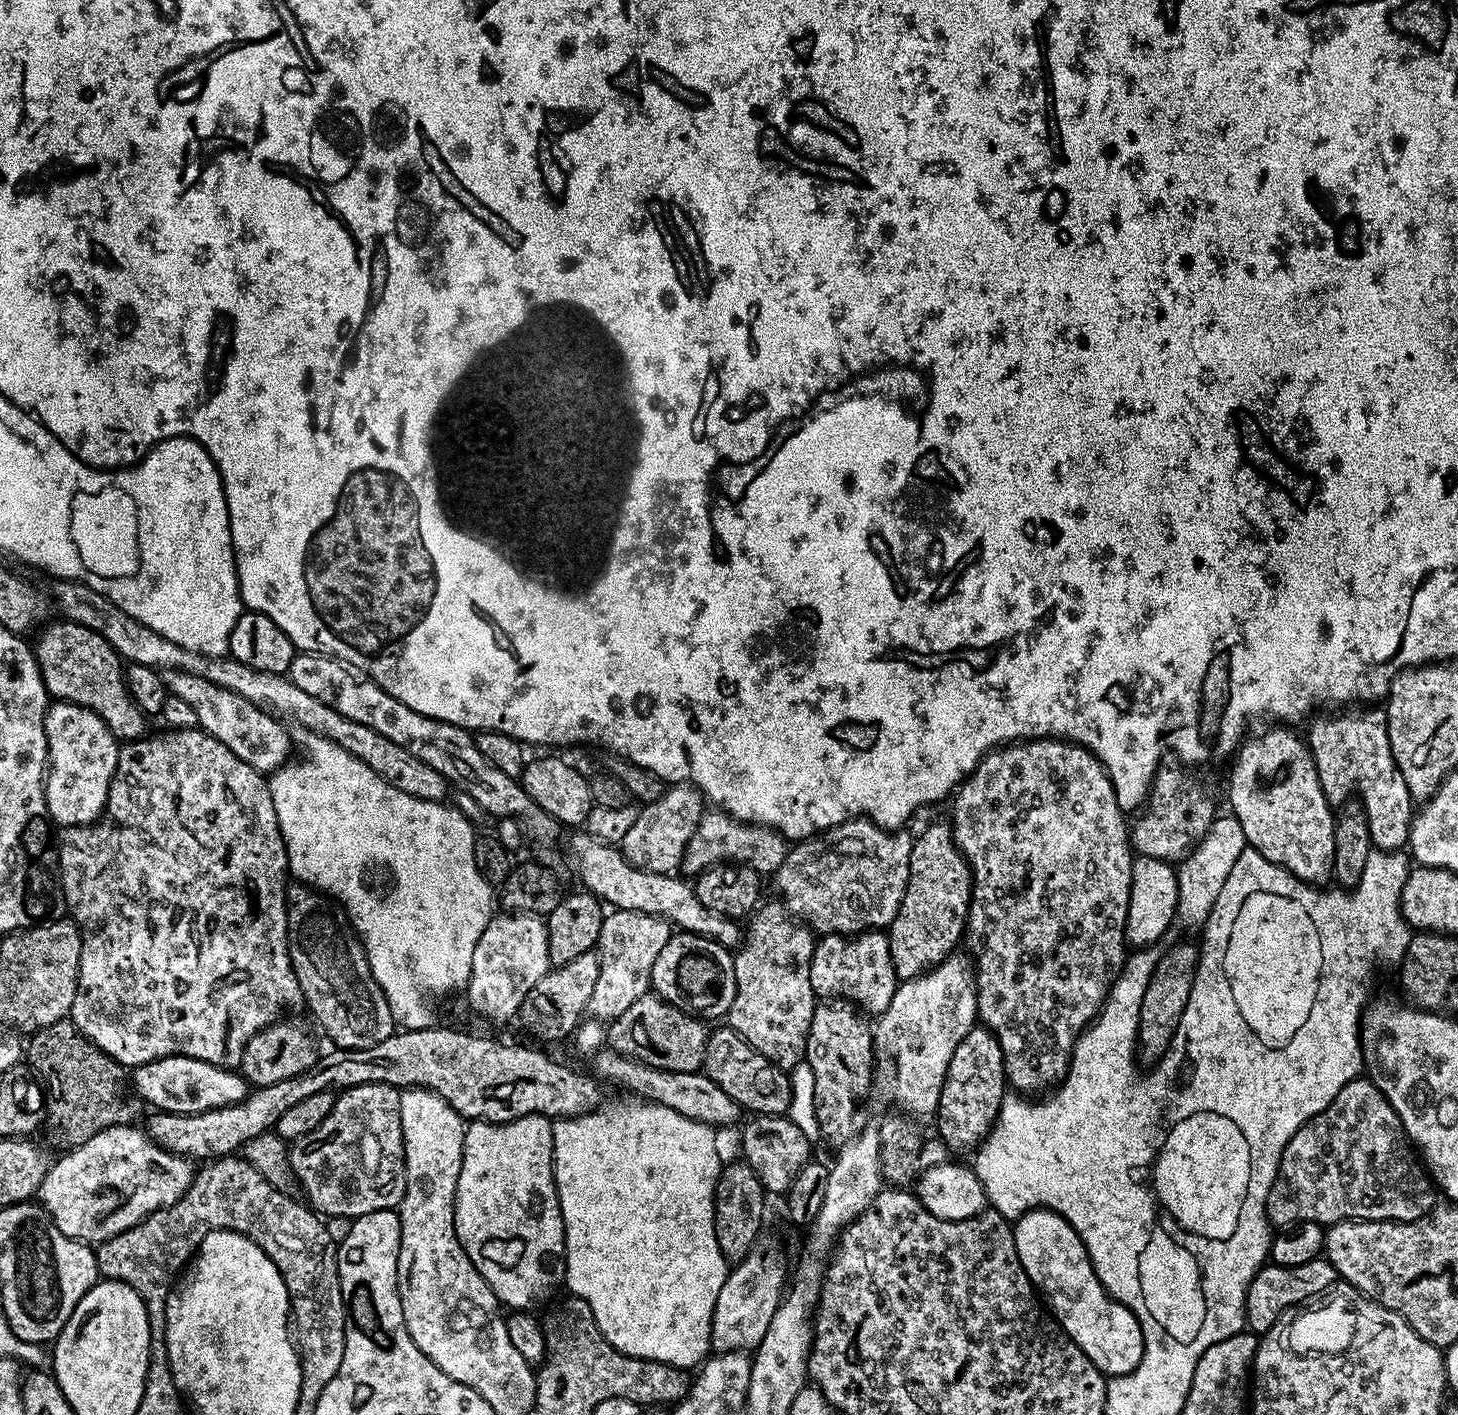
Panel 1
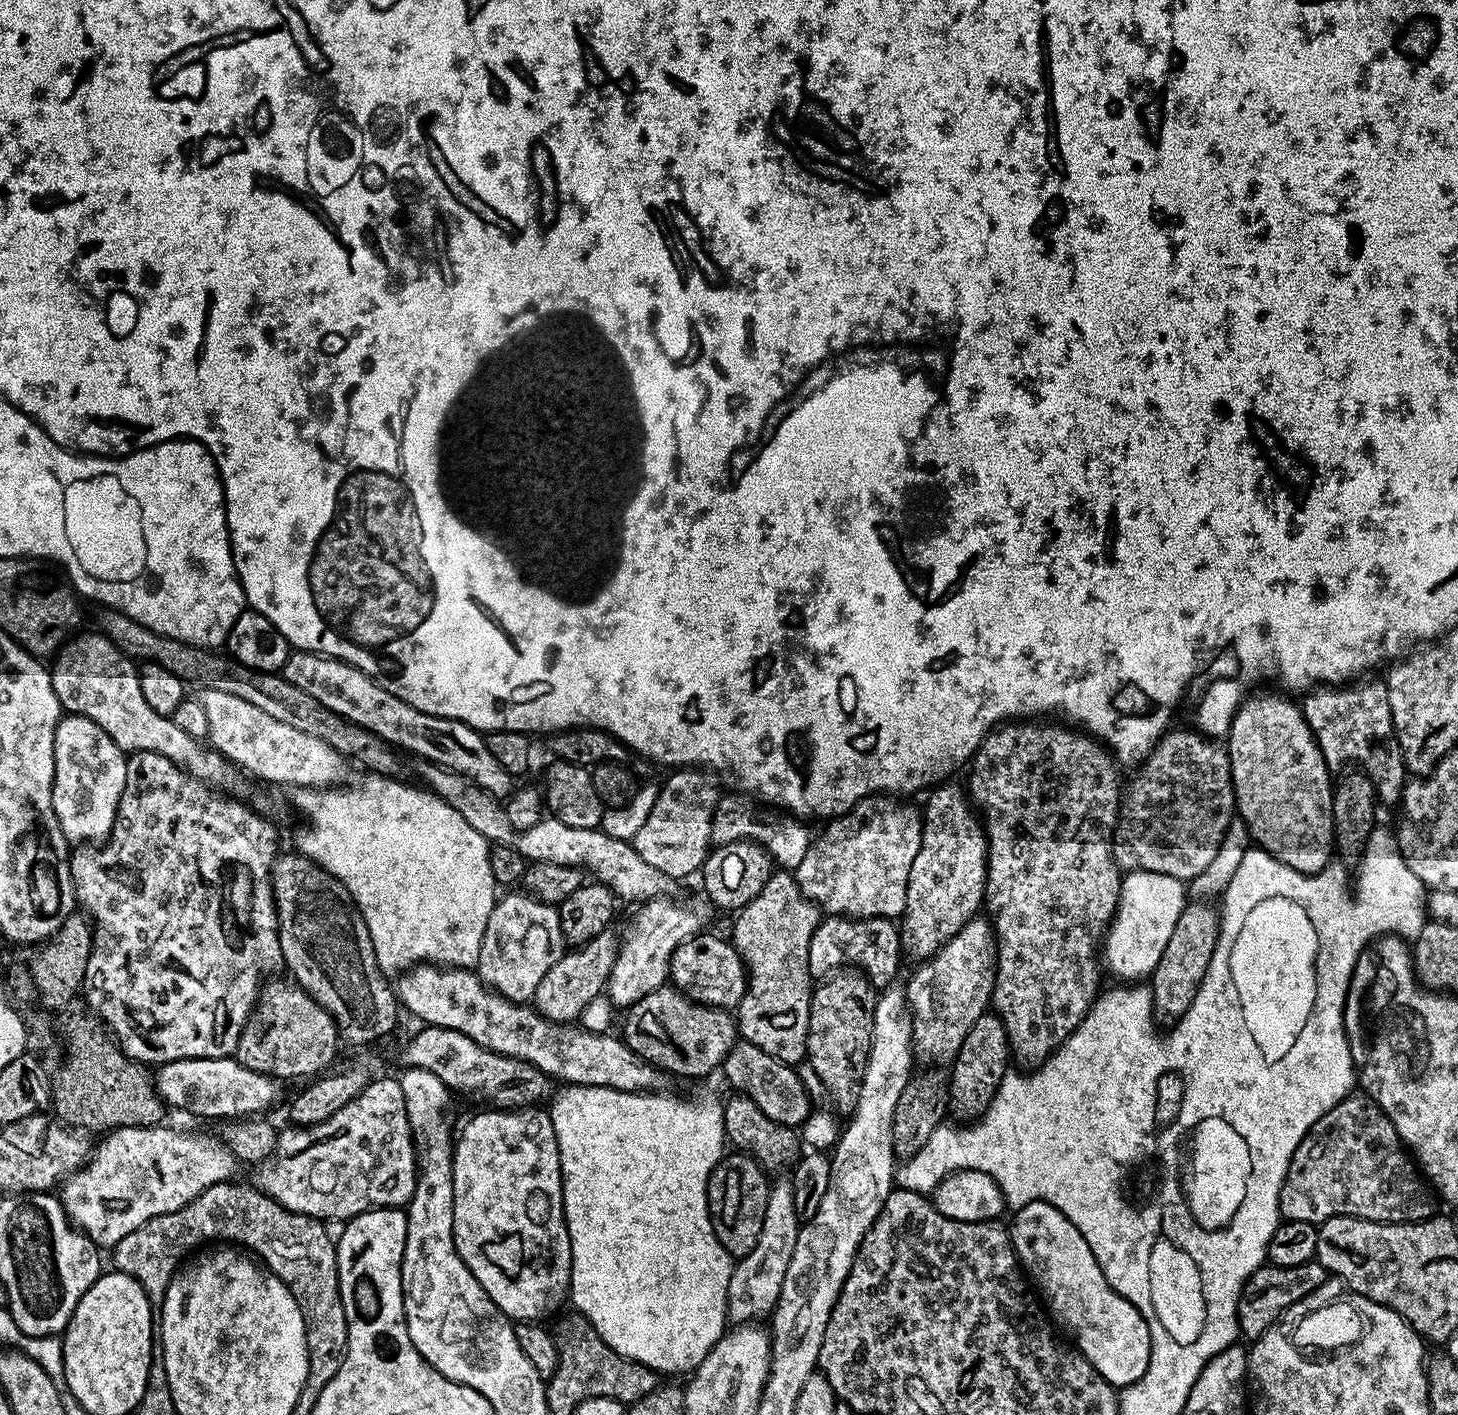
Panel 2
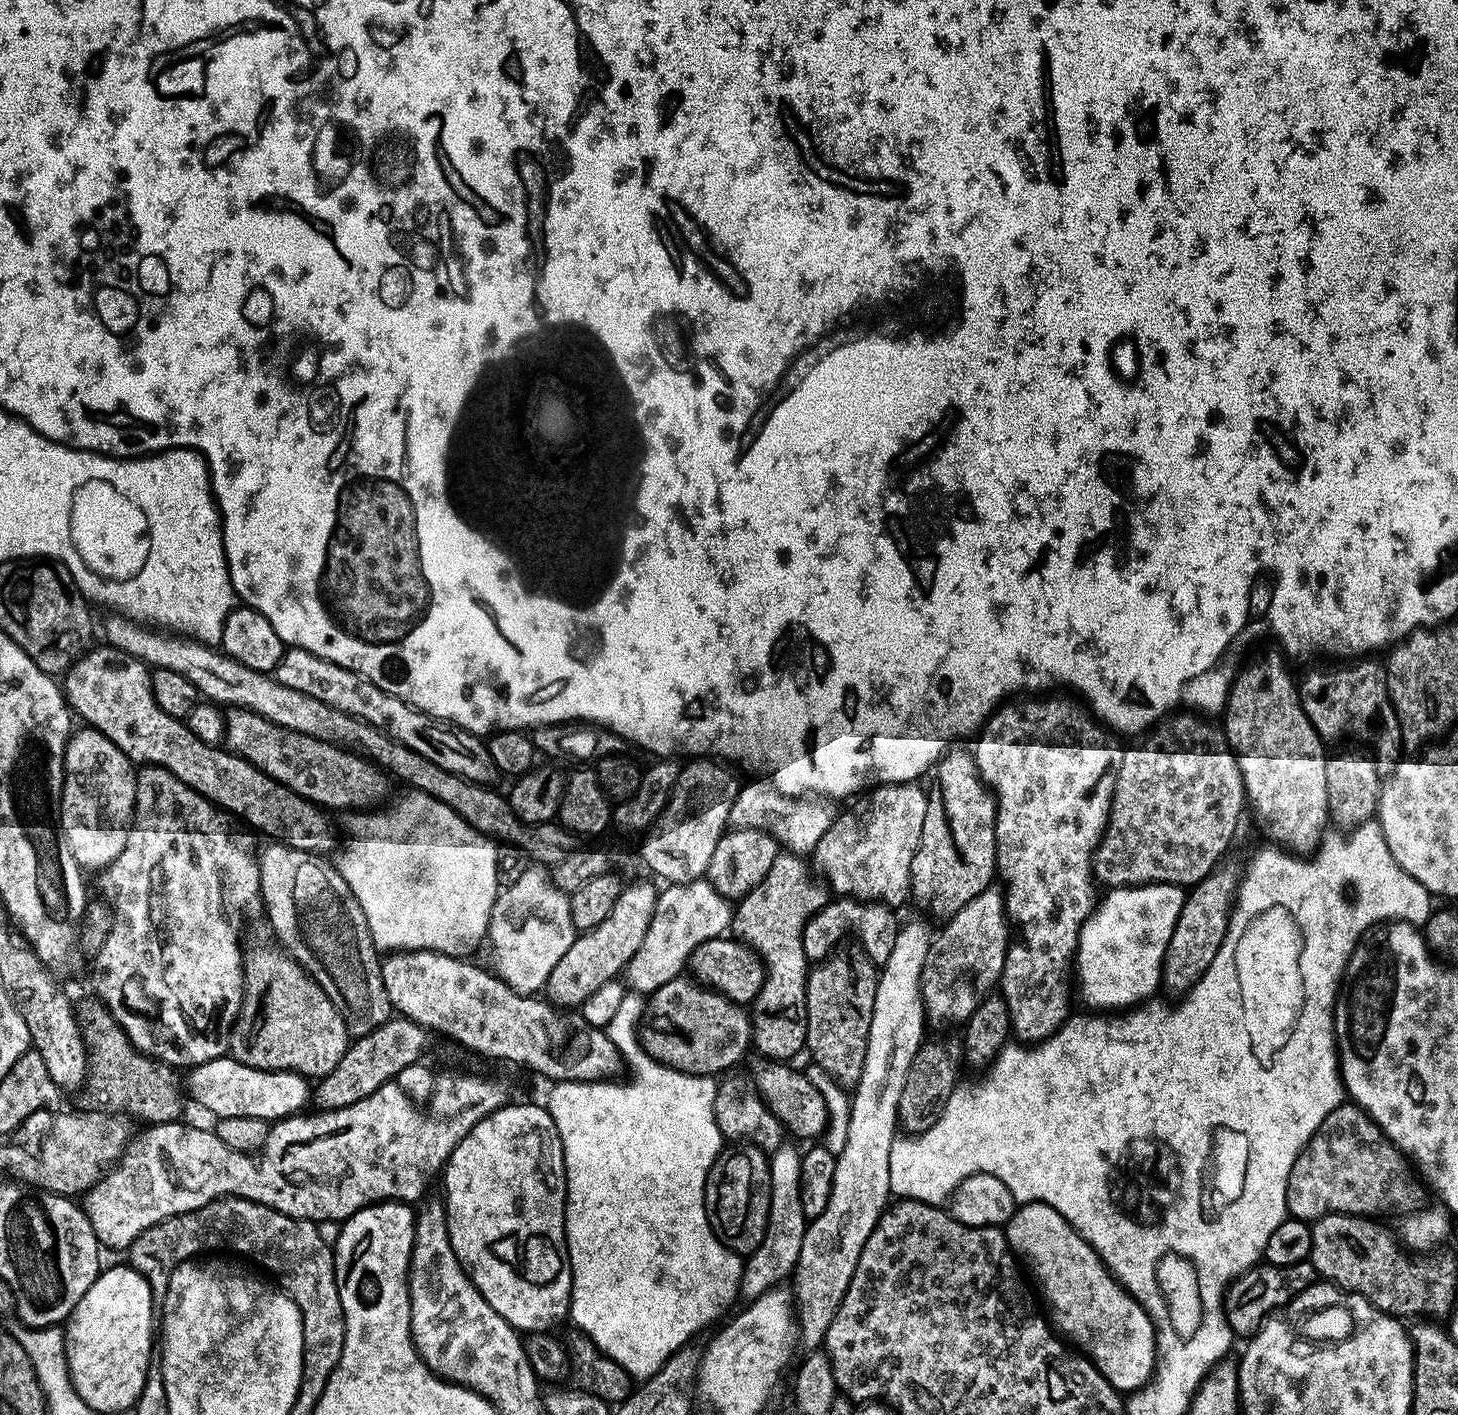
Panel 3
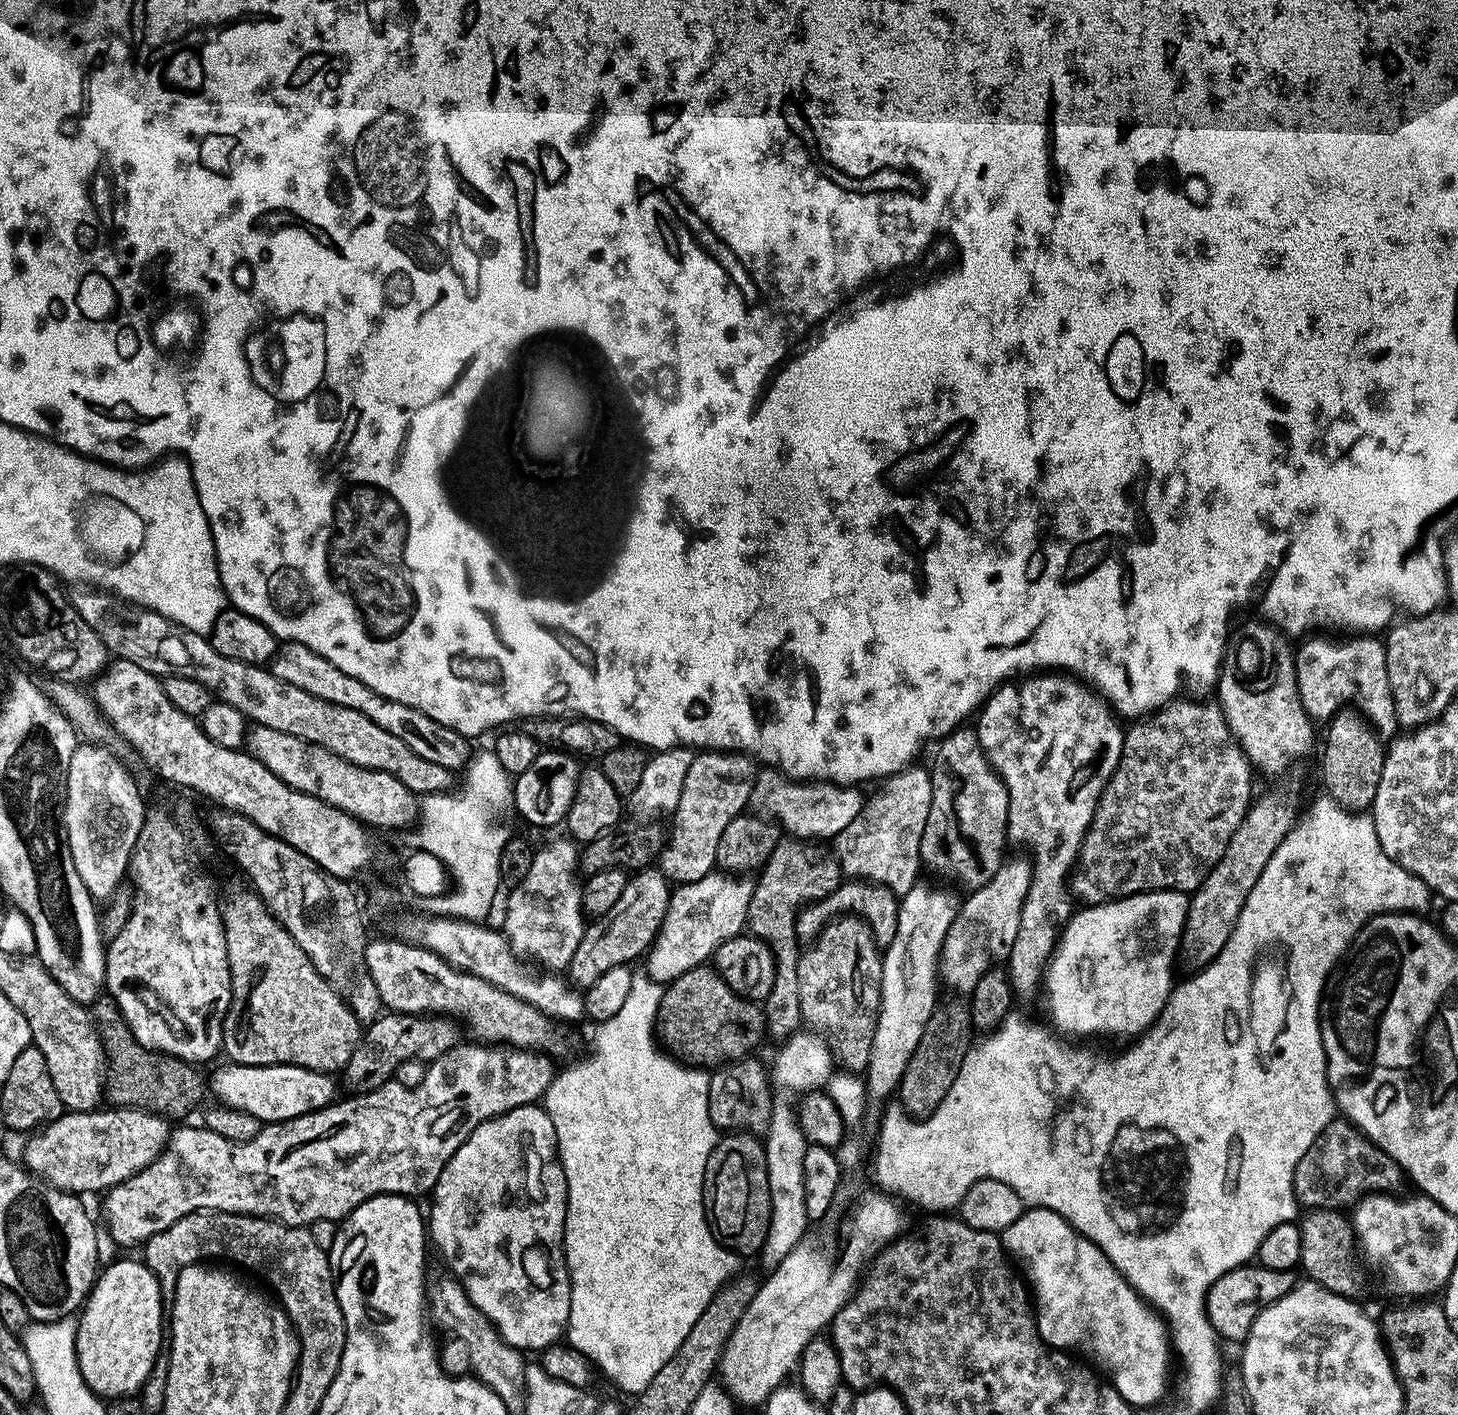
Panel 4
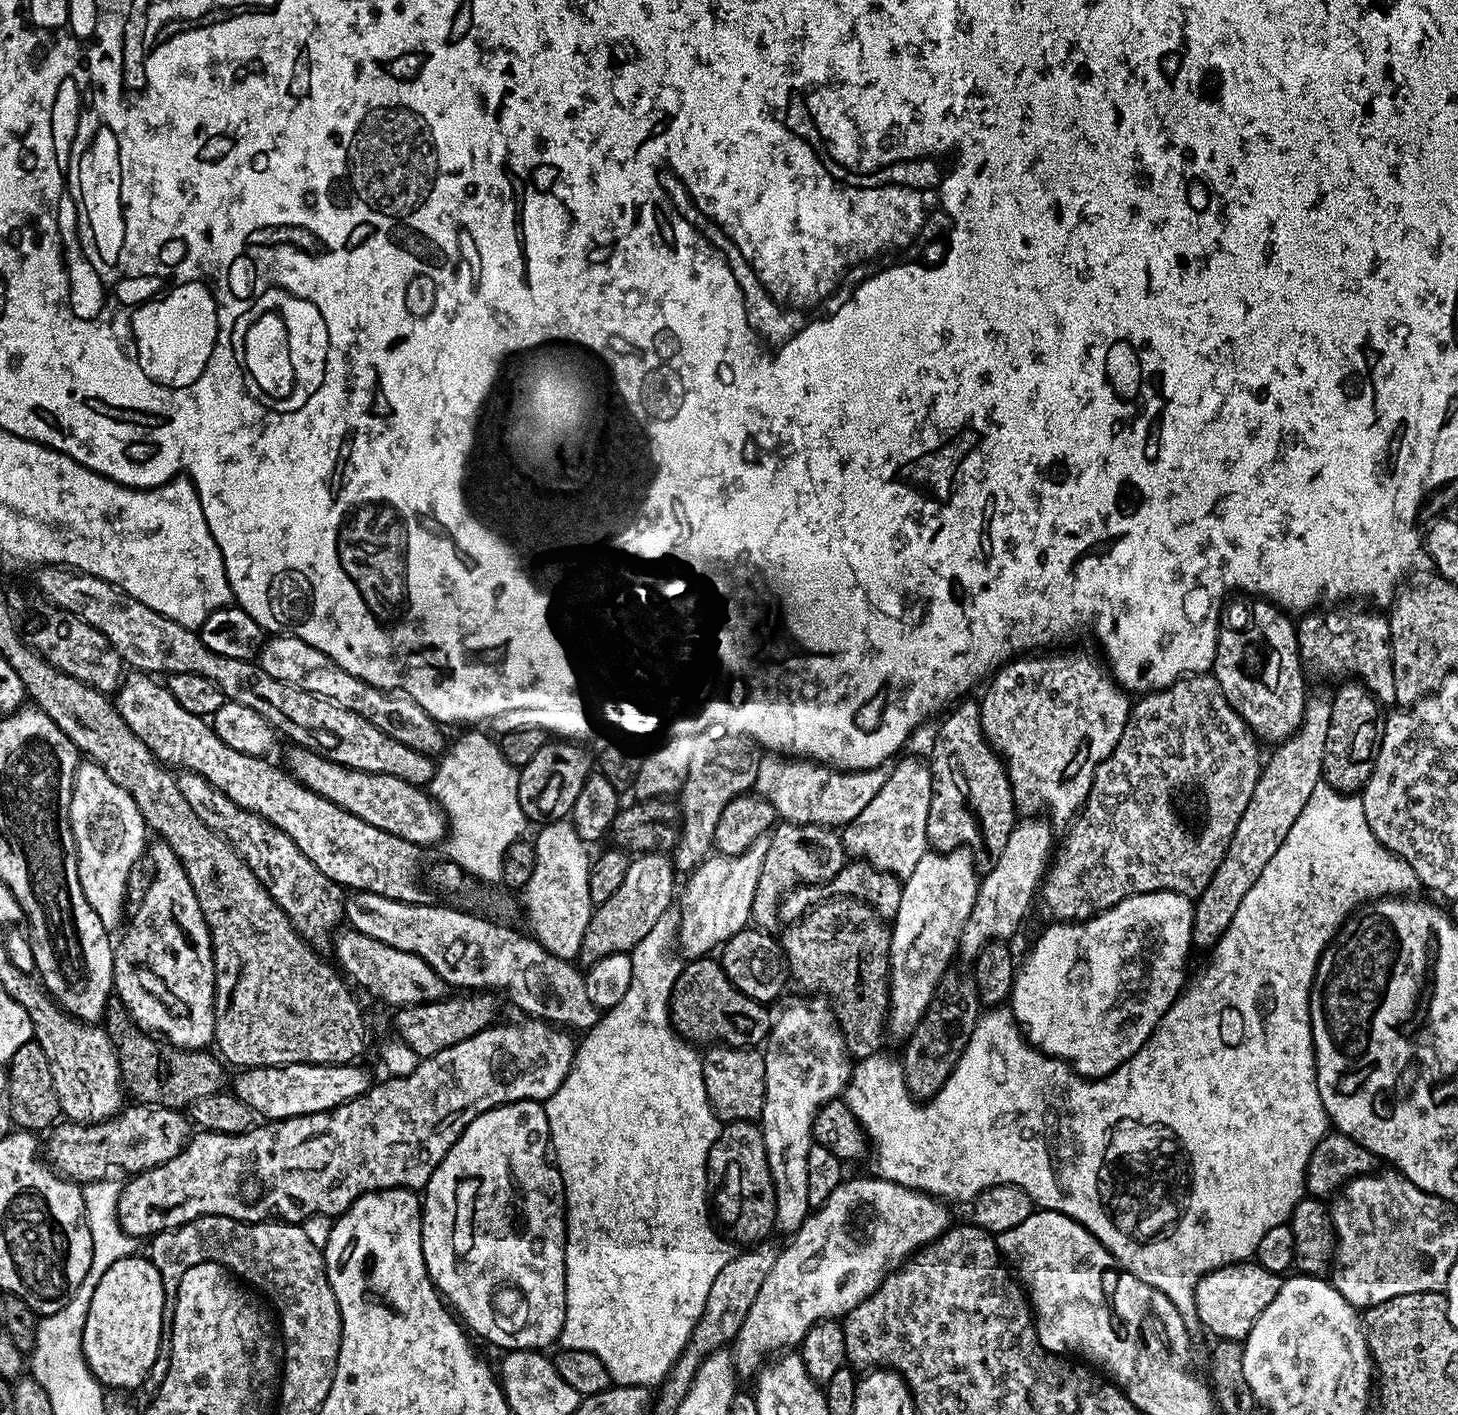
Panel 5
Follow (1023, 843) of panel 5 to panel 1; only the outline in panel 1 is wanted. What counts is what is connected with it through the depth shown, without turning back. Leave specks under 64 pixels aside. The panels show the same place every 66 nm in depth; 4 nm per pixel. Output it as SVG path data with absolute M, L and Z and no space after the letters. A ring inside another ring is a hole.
M960 955L948 956L937 968L897 983L890 1006L886 1006L874 1024L875 1047L892 1056L896 1067L892 1092L900 1103L899 1111L912 1118L935 1117L950 1058L954 1058L958 1042L978 1024L974 968L967 955Z

